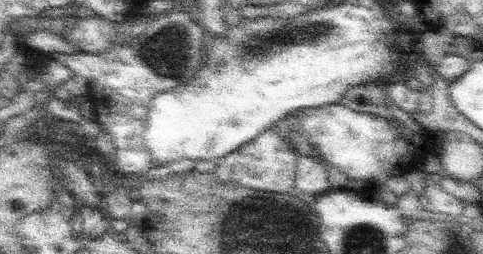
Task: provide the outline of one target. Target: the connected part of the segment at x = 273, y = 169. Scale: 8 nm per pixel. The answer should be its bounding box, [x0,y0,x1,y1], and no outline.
[214,126,299,193]

